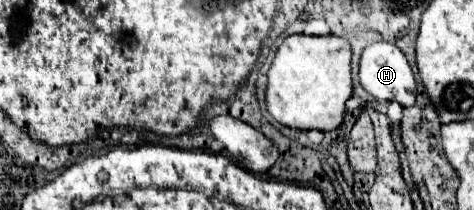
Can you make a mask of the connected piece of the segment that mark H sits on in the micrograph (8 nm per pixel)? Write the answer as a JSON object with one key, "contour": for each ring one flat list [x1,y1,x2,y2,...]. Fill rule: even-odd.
{"contour":[[375,42,363,50,361,62,359,62,359,82,377,102,395,100,401,106,411,106,415,102,417,84,415,84,413,72,407,64,407,58,403,56,403,52,395,44]]}

